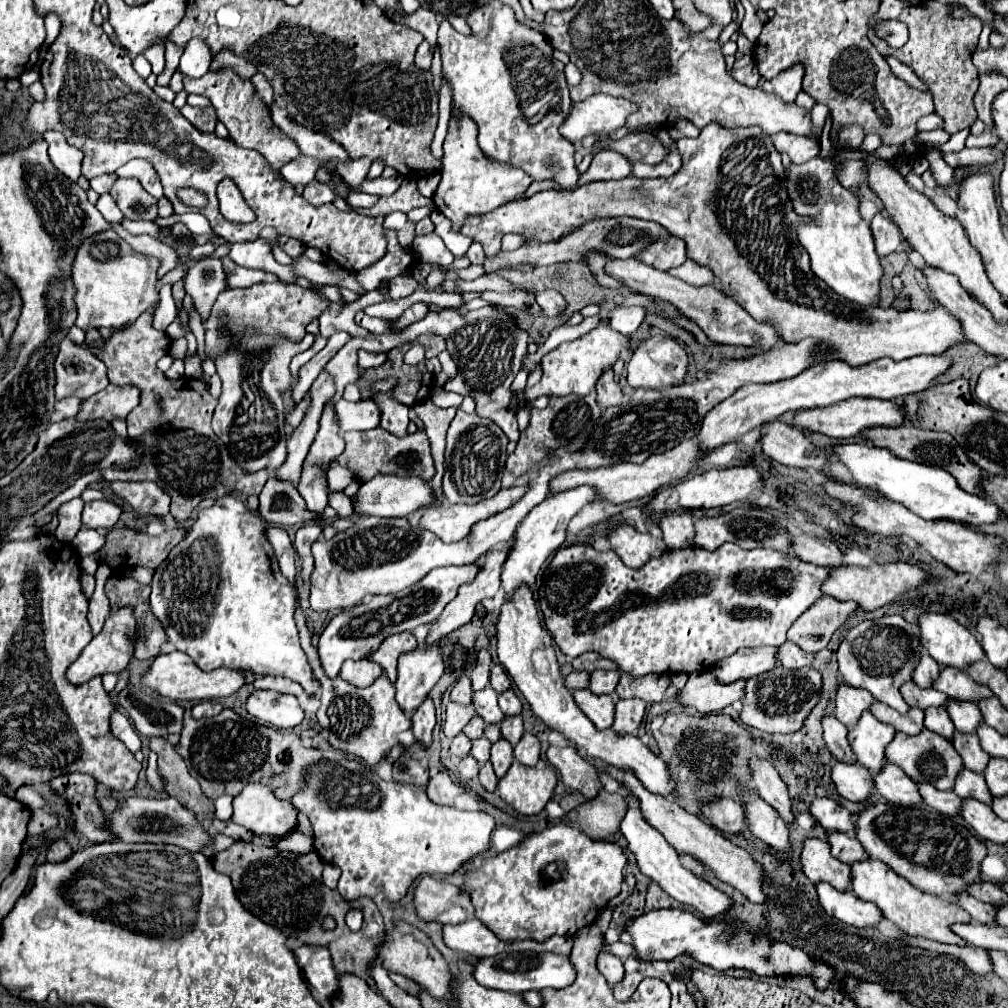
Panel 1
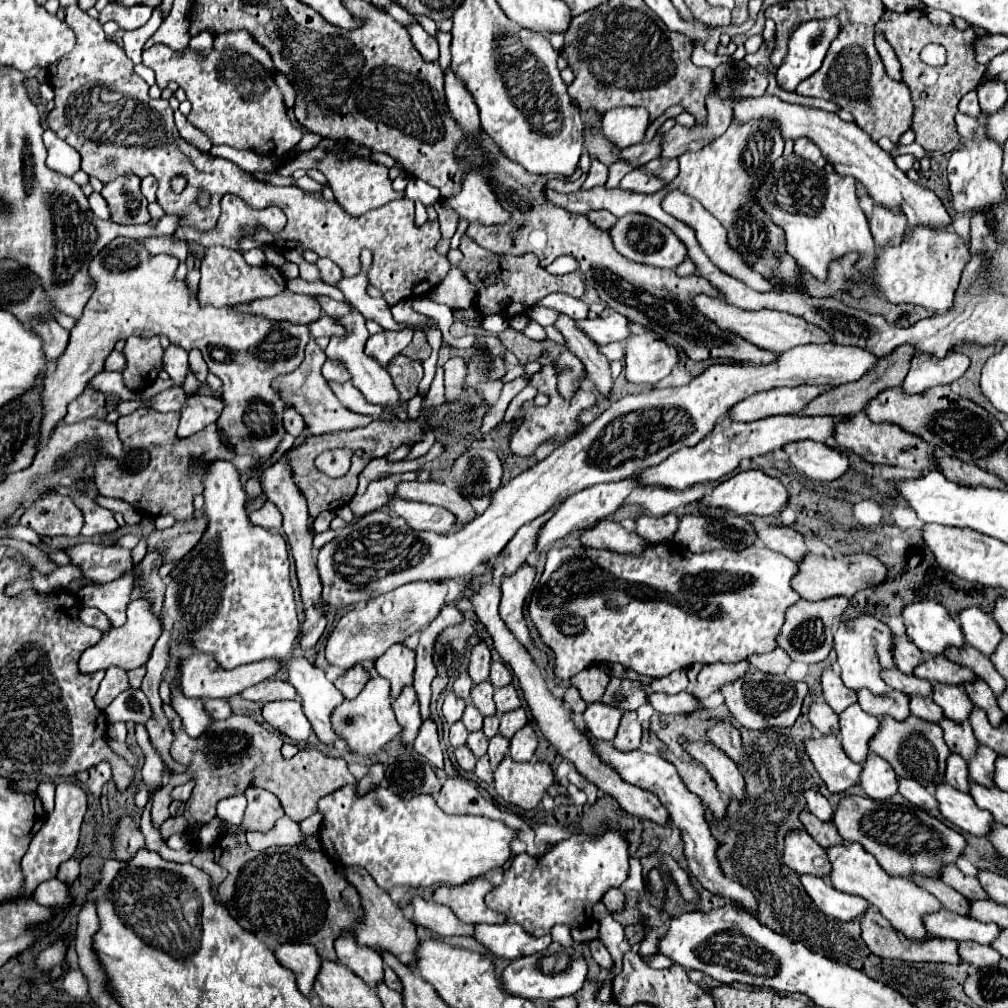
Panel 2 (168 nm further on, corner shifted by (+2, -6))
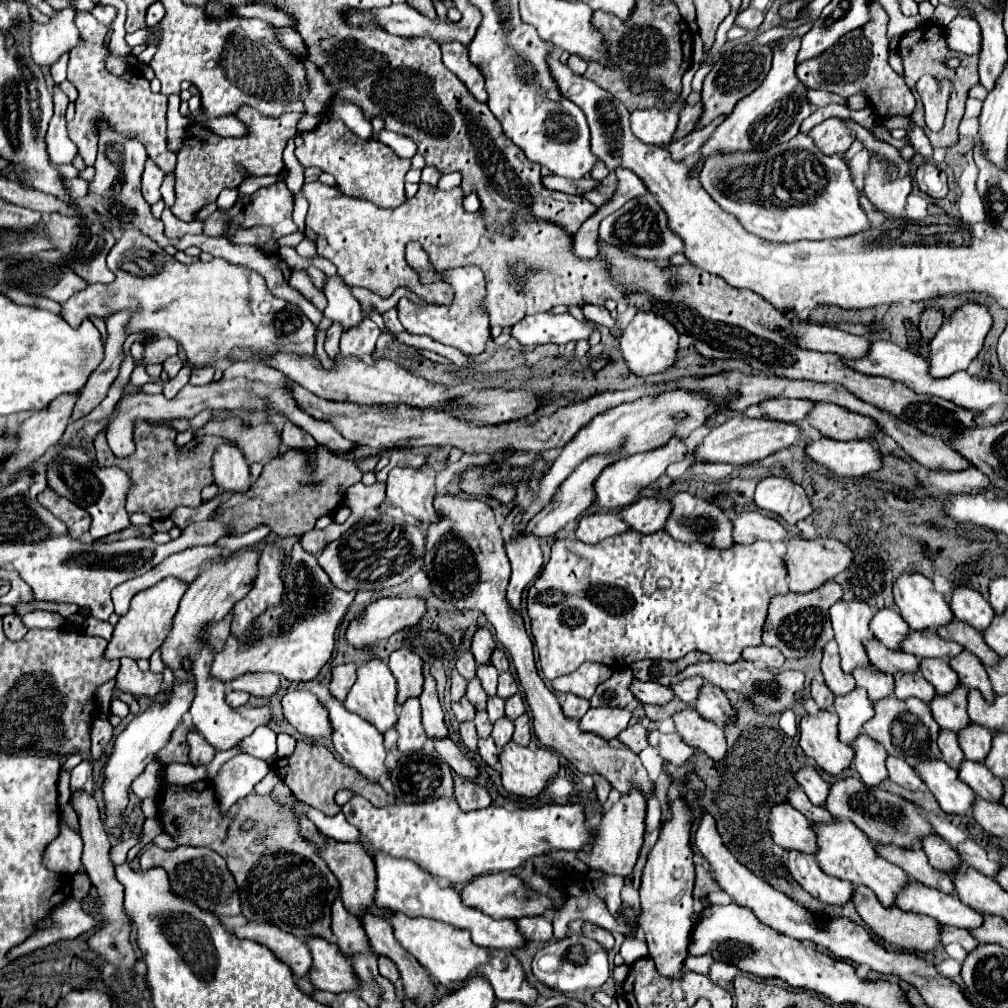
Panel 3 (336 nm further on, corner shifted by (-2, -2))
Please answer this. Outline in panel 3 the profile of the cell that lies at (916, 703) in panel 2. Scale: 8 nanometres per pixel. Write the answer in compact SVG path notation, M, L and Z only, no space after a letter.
M896 673L894 675L894 681L896 681L896 691L894 695L898 699L910 699L910 697L916 697L924 703L930 703L934 697L936 697L936 691L934 687L918 673L918 675L910 675L910 673Z

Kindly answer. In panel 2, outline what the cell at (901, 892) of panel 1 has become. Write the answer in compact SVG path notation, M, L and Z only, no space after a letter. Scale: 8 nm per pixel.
M842 843L832 845L826 849L832 871L830 871L830 883L834 889L850 895L864 897L870 905L876 905L896 931L902 931L908 935L908 939L924 939L928 933L924 931L922 917L928 915L928 911L940 911L942 905L936 901L934 895L924 891L920 885L916 885L912 879L904 879L898 875L888 875L868 851L860 843Z

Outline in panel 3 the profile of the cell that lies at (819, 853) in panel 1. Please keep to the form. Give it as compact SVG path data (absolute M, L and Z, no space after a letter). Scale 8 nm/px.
M790 803L772 807L770 831L774 843L784 851L800 851L810 855L816 853L816 831L812 831L812 823Z

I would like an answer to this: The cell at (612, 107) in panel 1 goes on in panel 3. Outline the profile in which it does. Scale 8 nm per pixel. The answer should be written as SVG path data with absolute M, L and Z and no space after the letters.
M672 107L668 111L652 109L636 109L630 113L632 133L650 145L668 145L678 125L678 111Z

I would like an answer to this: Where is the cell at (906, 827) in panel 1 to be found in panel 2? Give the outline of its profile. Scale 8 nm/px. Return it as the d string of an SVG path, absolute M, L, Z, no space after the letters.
M846 795L840 799L832 821L844 841L858 841L876 857L886 873L900 877L908 877L912 873L940 877L940 869L956 863L958 855L966 847L964 837L946 823L914 805L898 805L890 799L874 801L860 795Z

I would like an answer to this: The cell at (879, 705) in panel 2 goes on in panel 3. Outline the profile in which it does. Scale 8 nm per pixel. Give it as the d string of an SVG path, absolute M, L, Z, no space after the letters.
M876 667L856 669L852 675L856 679L856 685L868 691L868 699L872 703L894 693L894 677L888 673L880 673Z

